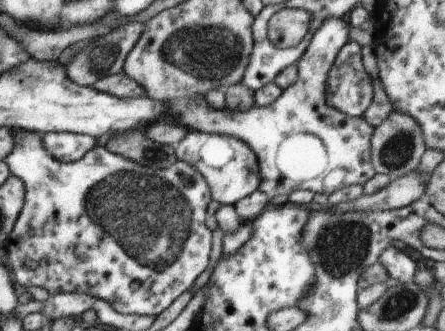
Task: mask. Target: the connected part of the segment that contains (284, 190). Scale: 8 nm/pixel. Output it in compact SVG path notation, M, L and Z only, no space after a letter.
M329 17L327 21L319 22L310 33L309 45L299 58L297 65L297 81L290 85L283 93L267 106L254 105L245 111L229 111L229 109L213 109L207 101L199 97L191 96L180 100L163 101L169 107L169 116L176 124L183 127L191 127L199 133L219 134L229 137L237 137L249 145L259 162L259 191L265 193L268 201L278 195L288 196L297 190L307 190L315 193L329 195L338 189L351 185L364 186L375 173L371 161L371 140L374 127L362 116L347 116L327 100L329 71L333 67L337 53L345 47L349 41L350 25L347 18L337 19Z

